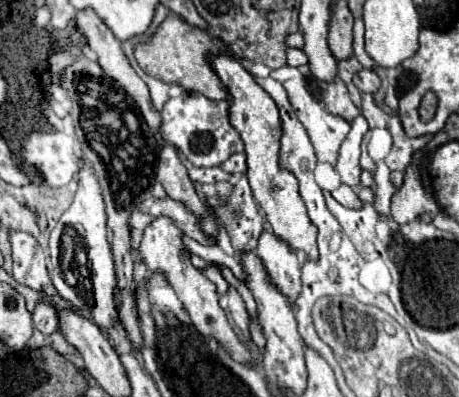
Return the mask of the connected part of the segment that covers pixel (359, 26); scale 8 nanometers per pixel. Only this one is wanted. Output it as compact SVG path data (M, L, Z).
M362 18L354 20L353 25L353 50L358 61L373 61L373 59L365 52L364 42L365 26Z

